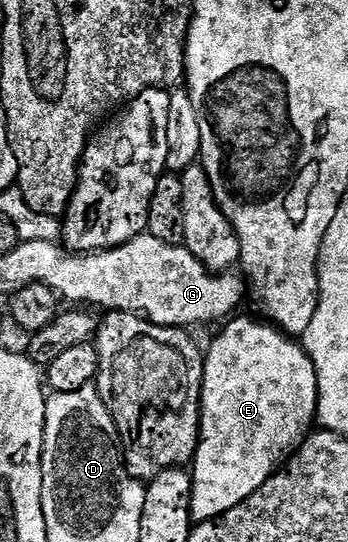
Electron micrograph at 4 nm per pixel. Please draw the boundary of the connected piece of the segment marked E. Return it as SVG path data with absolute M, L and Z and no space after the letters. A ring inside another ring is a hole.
M237 317L227 320L221 326L221 328L223 327L222 334L211 343L210 350L208 348L205 350L202 363L204 367L204 375L202 376L202 414L198 420L198 450L194 452L192 462L193 481L191 483L191 515L193 520L198 523L215 521L217 517L223 517L228 511L232 511L232 507L247 504L250 496L260 487L264 487L264 483L269 477L273 477L275 473L279 472L283 468L284 462L298 452L303 441L306 440L311 430L315 428L318 415L316 367L301 344L295 338L283 333L281 329L267 323L265 320L262 320L262 322L253 321L250 317Z

